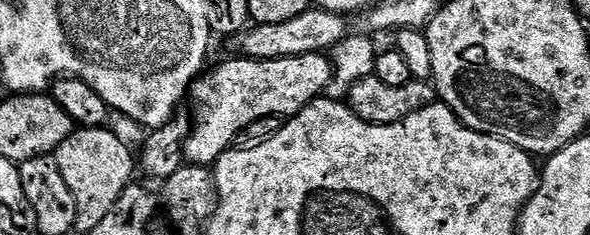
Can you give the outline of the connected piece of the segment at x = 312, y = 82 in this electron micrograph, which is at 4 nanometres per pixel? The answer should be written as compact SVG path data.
M321 52L318 54L307 54L306 56L294 56L293 58L275 58L274 60L258 60L257 58L250 58L247 56L235 56L229 62L224 62L212 75L209 76L208 82L201 81L200 86L200 102L204 107L200 110L200 122L195 123L194 129L191 134L184 140L184 156L191 165L211 167L222 157L228 150L233 149L236 137L243 135L251 126L255 125L258 120L263 117L278 117L278 116L291 116L300 113L302 108L306 108L316 98L321 97L329 89L333 80L333 63L330 61L327 53Z

